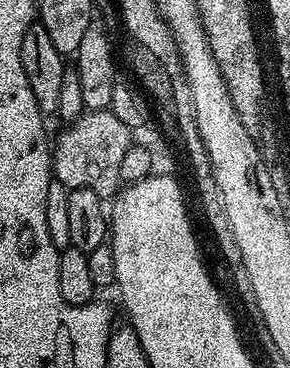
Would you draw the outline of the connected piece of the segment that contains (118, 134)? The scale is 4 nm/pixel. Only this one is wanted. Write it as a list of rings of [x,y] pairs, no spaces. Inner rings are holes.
[[[109,109],[86,111],[82,117],[67,124],[62,130],[64,131],[59,135],[58,142],[55,145],[53,142],[52,145],[53,180],[58,181],[68,191],[71,189],[87,189],[88,191],[96,191],[96,195],[100,195],[103,199],[113,198],[123,184],[120,179],[120,163],[123,162],[124,155],[128,155],[130,150],[132,130],[124,123],[120,123],[120,119],[116,119],[116,115],[111,113]]]

